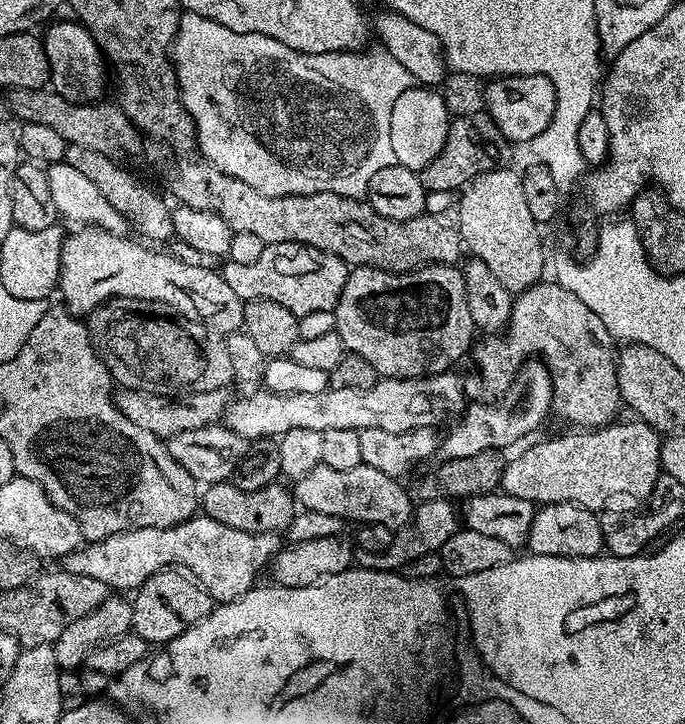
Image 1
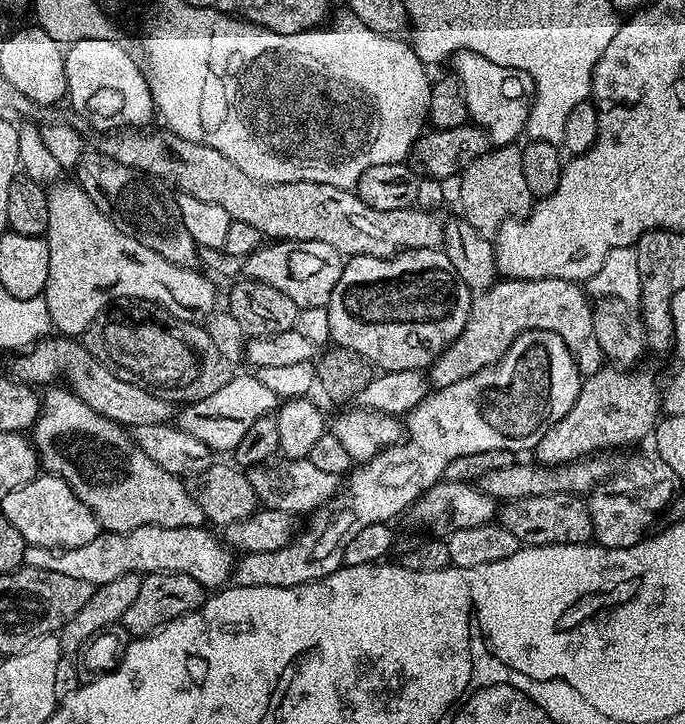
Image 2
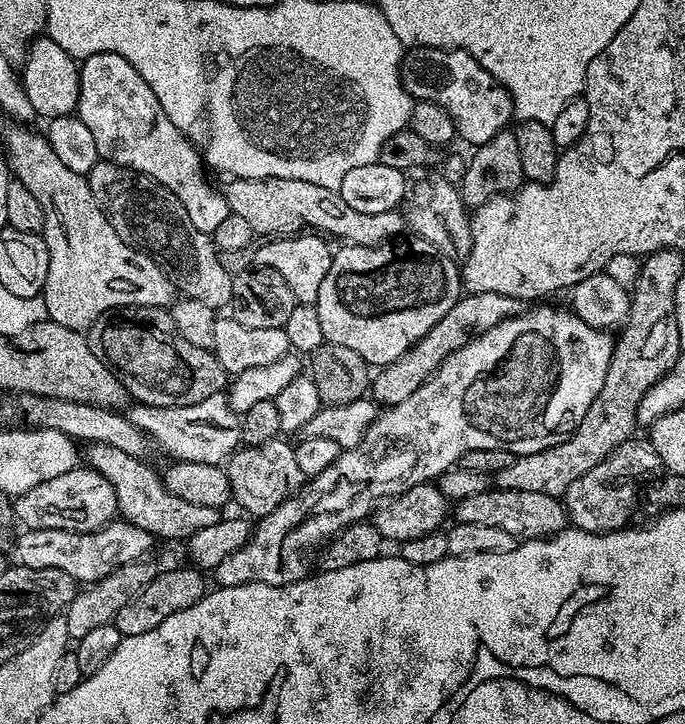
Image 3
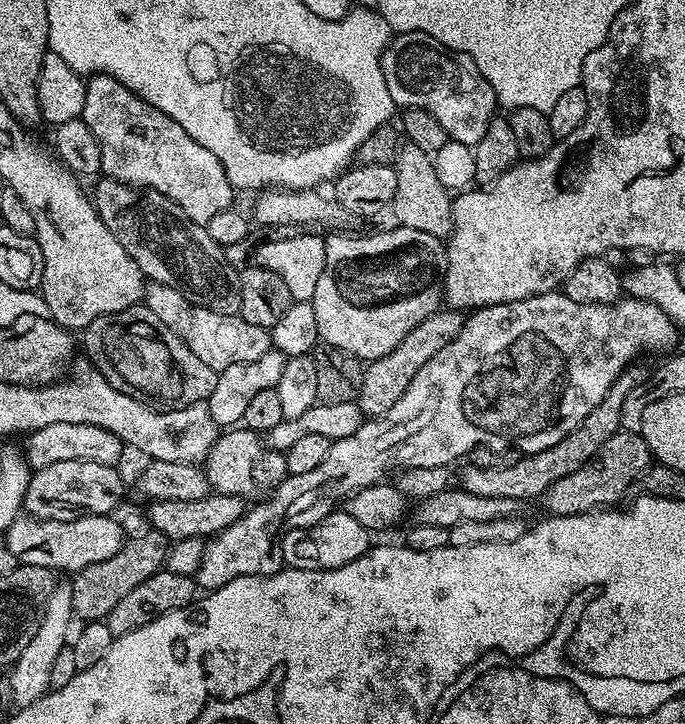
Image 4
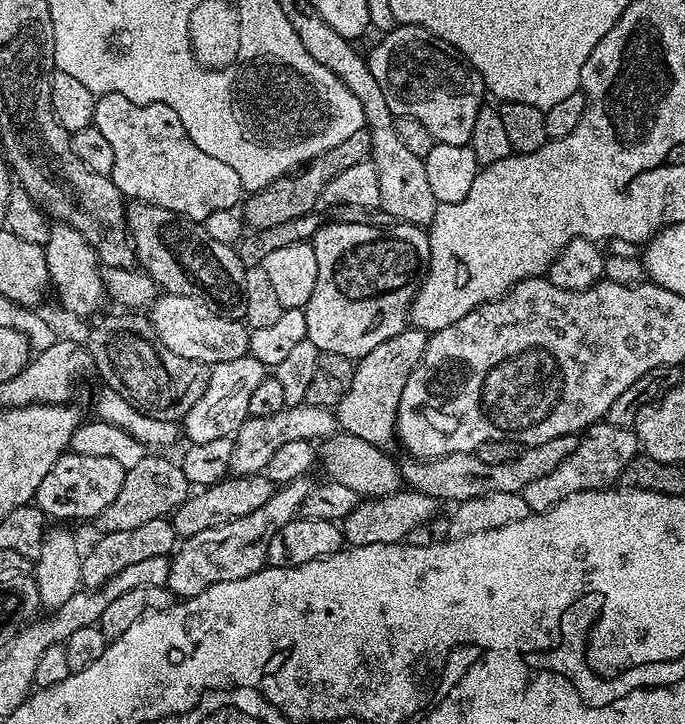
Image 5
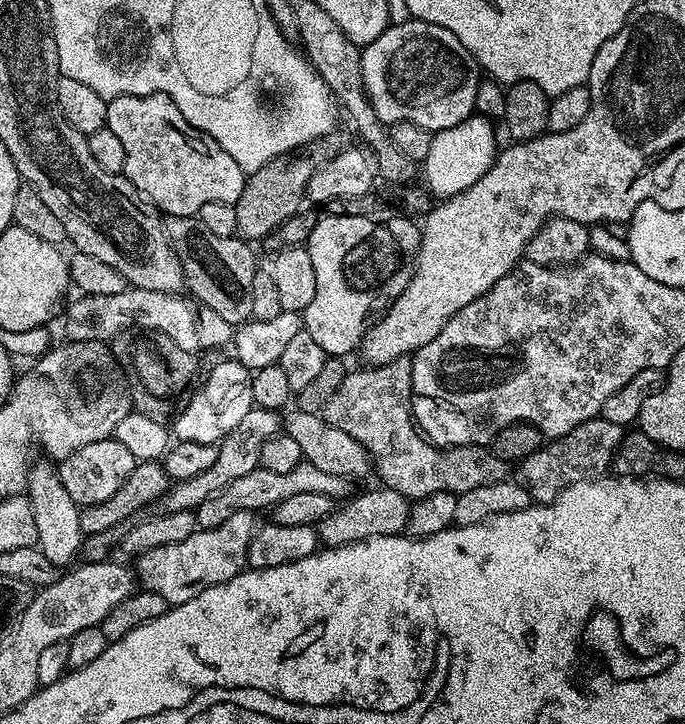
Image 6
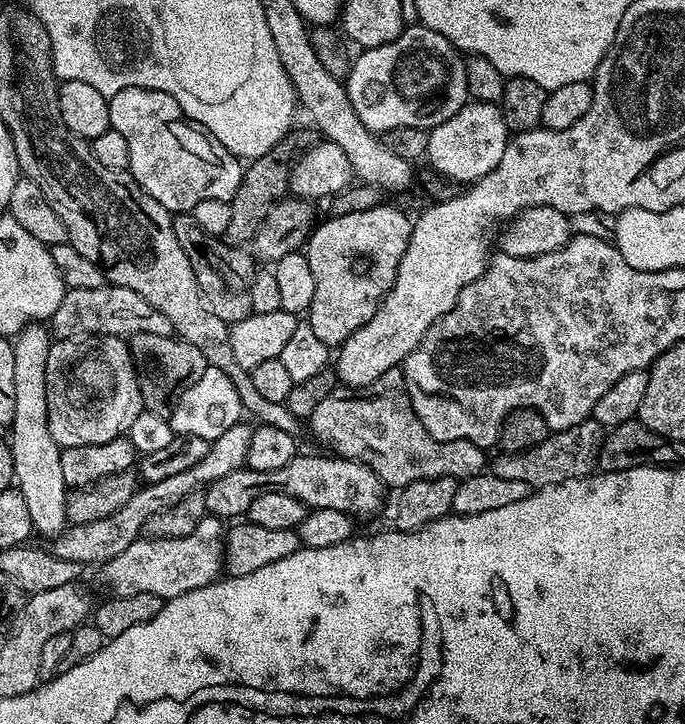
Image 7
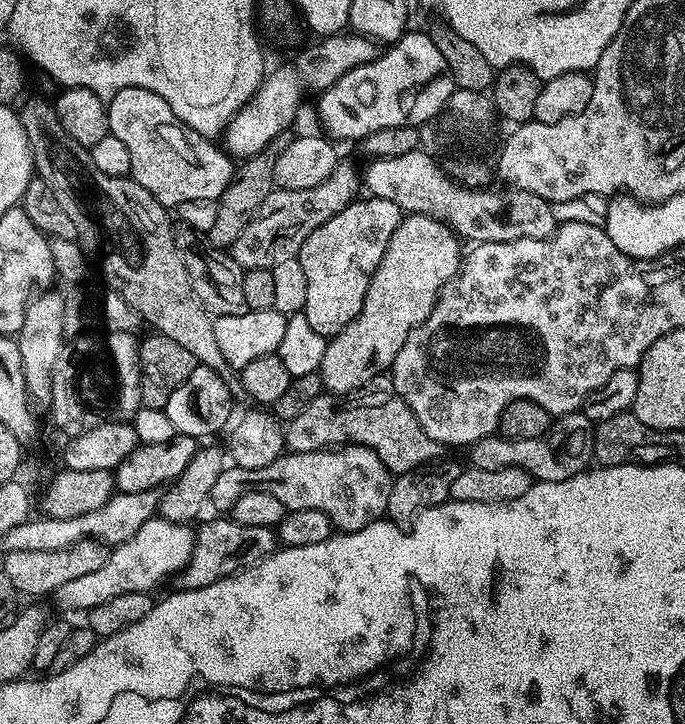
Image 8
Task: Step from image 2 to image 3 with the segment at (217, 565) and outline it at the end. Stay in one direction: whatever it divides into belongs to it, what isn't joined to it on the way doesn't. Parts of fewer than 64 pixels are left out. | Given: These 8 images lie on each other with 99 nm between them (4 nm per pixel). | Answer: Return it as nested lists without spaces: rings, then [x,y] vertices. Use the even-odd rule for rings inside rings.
[[[116,518],[111,524],[96,532],[71,532],[70,530],[54,530],[33,526],[29,532],[22,531],[15,537],[15,563],[38,568],[53,568],[70,574],[78,582],[85,585],[106,578],[118,566],[126,566],[135,560],[143,560],[149,555],[154,538],[146,530],[129,524],[124,518]]]

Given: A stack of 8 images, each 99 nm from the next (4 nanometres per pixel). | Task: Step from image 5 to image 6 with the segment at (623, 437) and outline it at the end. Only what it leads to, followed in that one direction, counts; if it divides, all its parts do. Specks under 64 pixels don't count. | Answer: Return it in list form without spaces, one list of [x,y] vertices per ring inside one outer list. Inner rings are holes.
[[[603,418],[582,422],[574,426],[574,430],[570,430],[565,436],[549,439],[543,448],[530,454],[530,458],[520,461],[519,479],[524,487],[530,490],[533,501],[550,504],[561,490],[569,488],[571,484],[591,480],[607,473],[611,469],[612,459],[624,433],[625,429],[621,425],[606,422]]]

